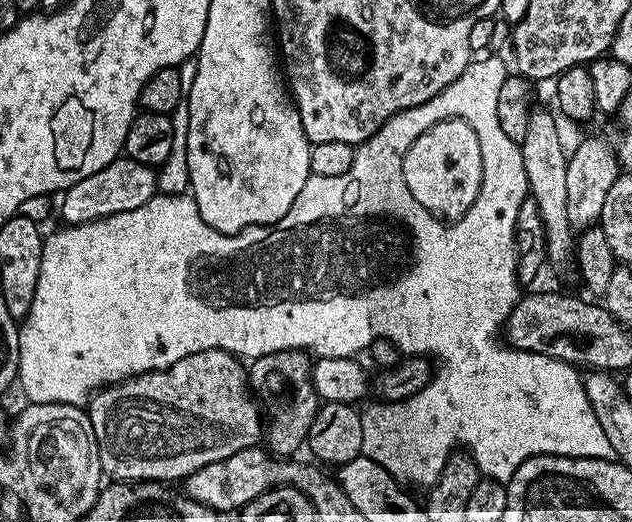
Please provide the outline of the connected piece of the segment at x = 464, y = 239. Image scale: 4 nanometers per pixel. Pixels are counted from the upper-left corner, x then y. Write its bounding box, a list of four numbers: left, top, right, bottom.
[18,55,616,487]

